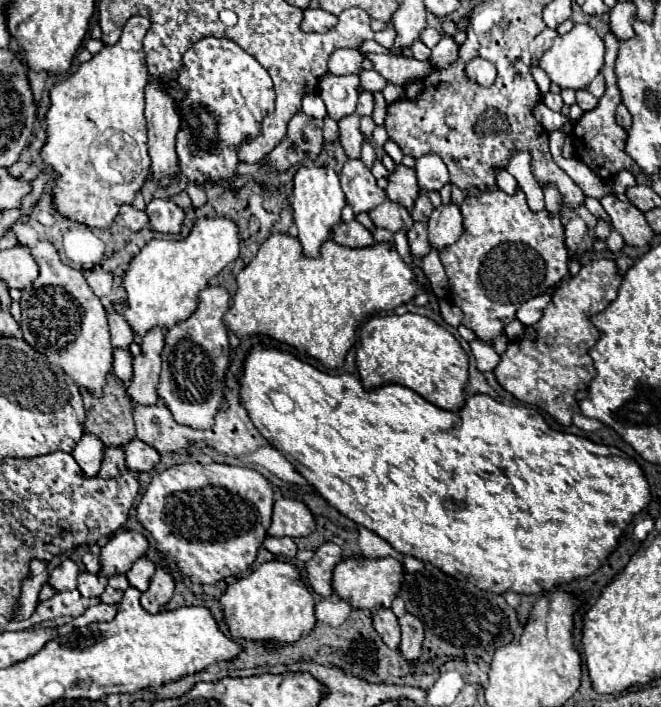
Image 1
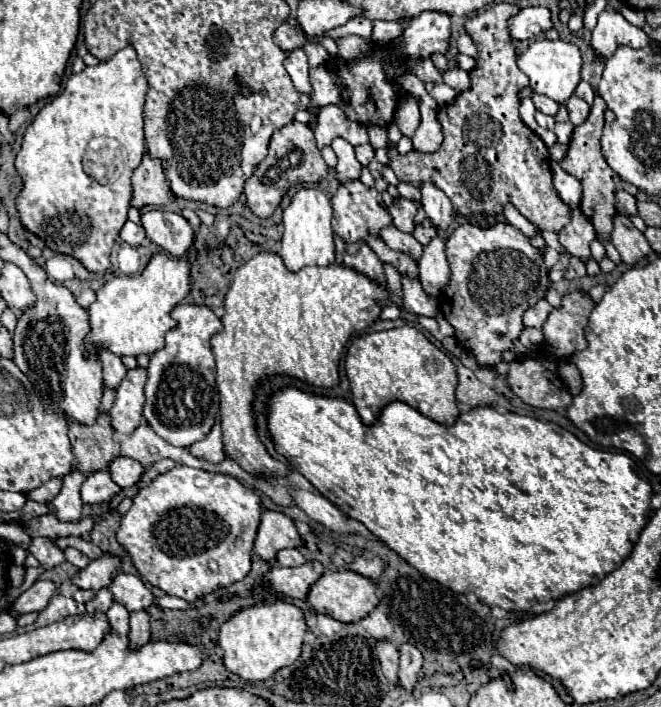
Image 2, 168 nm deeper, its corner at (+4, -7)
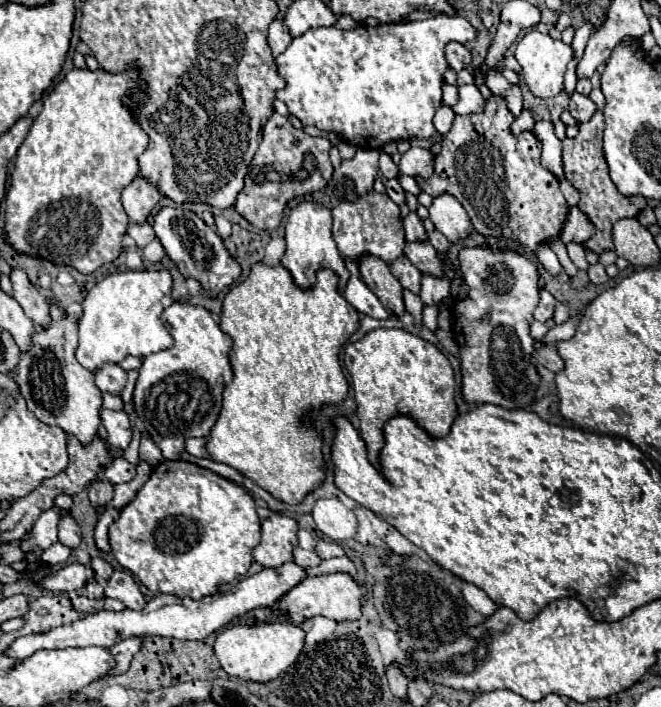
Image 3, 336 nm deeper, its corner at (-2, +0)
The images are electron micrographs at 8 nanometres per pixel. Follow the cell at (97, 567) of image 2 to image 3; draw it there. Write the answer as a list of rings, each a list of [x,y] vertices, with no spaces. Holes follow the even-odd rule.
[[[72,563],[72,565],[66,565],[64,569],[56,571],[54,575],[42,579],[42,587],[52,593],[68,593],[74,589],[82,589],[90,579],[94,579],[92,567]]]

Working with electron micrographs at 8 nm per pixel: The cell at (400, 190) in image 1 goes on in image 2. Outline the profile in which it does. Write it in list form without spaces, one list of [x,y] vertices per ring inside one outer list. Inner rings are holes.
[[[398,198],[388,210],[394,218],[394,226],[406,234],[412,234],[414,232],[414,216],[416,216],[416,210],[420,208],[418,202],[412,202],[412,200],[406,200],[406,198]]]

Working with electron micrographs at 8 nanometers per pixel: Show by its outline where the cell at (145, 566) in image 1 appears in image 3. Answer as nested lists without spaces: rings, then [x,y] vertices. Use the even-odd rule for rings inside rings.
[[[126,569],[114,571],[114,575],[104,583],[104,595],[110,599],[120,599],[128,609],[134,609],[134,611],[144,609],[146,605],[146,599],[144,599],[144,593],[140,591],[138,581]]]

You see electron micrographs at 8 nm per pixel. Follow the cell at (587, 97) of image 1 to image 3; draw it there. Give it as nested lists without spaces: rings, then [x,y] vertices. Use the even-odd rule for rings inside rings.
[[[574,91],[574,93],[572,93],[572,97],[570,97],[568,111],[572,113],[572,117],[574,117],[578,123],[584,123],[584,121],[588,121],[588,119],[594,115],[596,105],[594,105],[594,101],[592,101],[590,97],[580,95],[580,93],[576,93],[576,91]]]

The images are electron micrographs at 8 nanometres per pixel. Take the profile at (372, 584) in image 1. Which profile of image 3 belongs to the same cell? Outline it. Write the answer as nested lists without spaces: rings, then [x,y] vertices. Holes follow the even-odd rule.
[[[332,573],[332,575],[306,577],[290,593],[286,593],[284,599],[278,601],[278,609],[282,609],[284,615],[294,623],[302,623],[308,617],[318,617],[318,615],[324,615],[334,621],[352,621],[362,615],[360,609],[364,597],[366,597],[366,587],[360,585],[354,577],[350,577],[348,573]]]

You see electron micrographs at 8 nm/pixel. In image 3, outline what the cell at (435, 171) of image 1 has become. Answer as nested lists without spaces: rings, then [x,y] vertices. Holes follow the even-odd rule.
[[[448,193],[434,197],[434,203],[430,207],[430,219],[436,229],[444,233],[452,243],[472,231],[470,217],[466,217],[466,211],[458,203],[458,199],[450,197]]]

